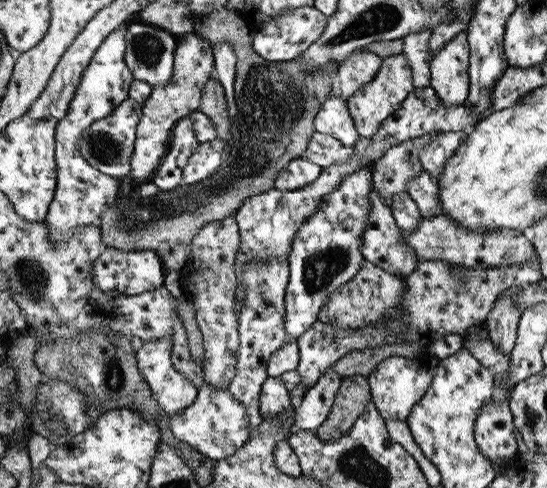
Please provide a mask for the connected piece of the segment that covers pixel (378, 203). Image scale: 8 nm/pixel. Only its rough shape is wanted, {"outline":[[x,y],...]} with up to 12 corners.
{"outline":[[371,183],[363,257],[404,278],[422,261]]}

